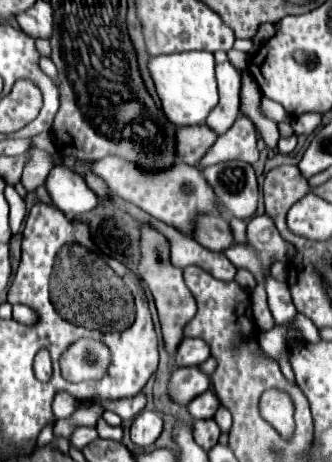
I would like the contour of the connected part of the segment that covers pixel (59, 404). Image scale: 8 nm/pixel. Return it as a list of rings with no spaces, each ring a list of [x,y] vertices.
[[[58,391],[58,395],[54,397],[54,403],[52,403],[52,411],[54,411],[56,419],[64,419],[74,413],[74,409],[76,409],[74,405],[76,405],[76,399],[70,393]]]

